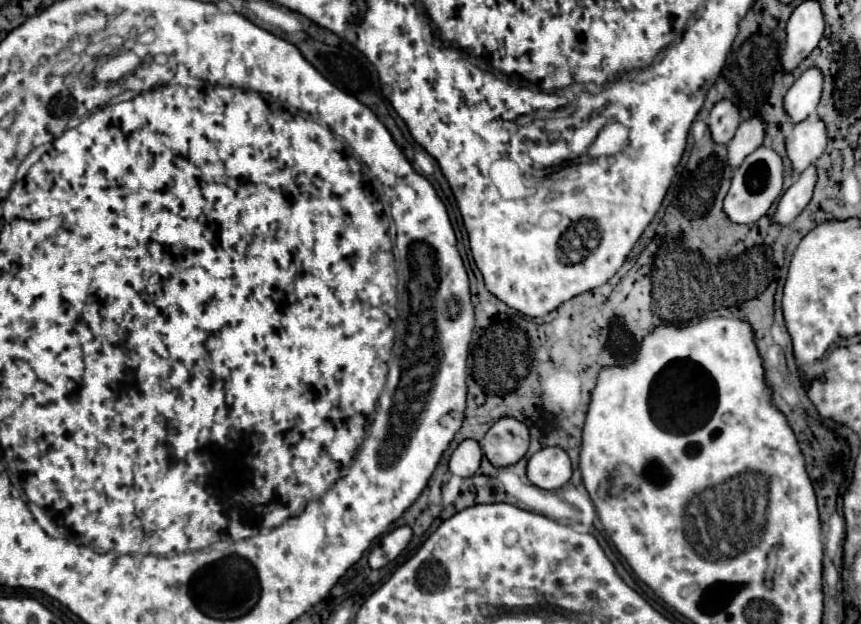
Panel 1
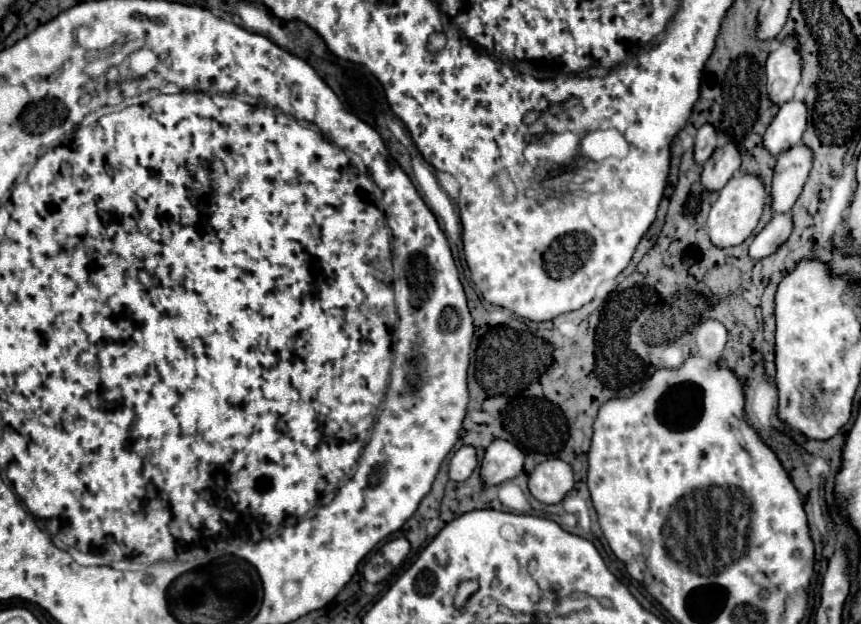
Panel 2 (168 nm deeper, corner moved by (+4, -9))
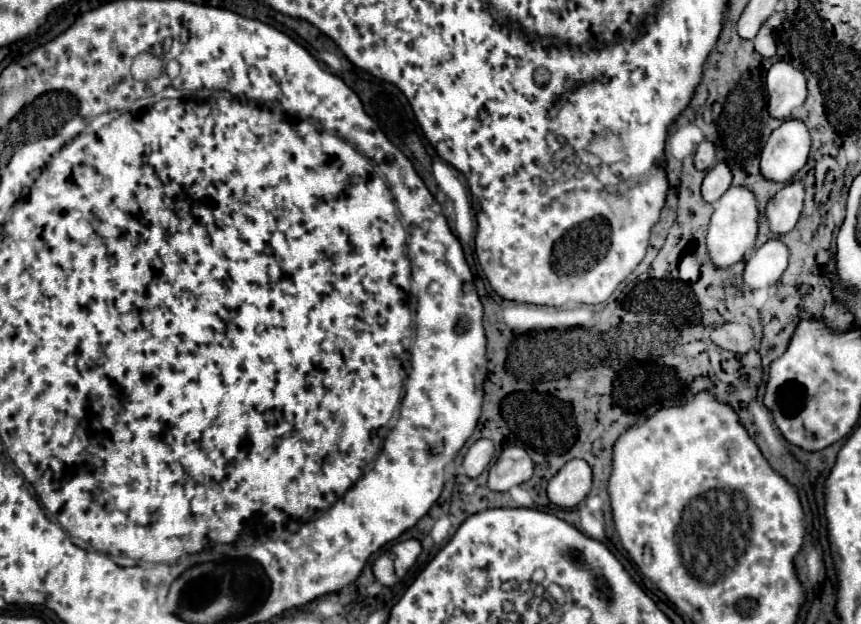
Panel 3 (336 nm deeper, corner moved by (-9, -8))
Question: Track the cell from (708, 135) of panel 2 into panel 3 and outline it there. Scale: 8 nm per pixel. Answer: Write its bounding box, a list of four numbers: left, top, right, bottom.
[694,139,716,171]

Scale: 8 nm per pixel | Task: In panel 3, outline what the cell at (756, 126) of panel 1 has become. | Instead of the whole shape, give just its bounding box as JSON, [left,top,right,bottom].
[702,161,732,203]

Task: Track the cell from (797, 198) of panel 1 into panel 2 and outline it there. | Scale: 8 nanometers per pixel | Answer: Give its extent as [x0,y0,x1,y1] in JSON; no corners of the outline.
[749,214,793,260]

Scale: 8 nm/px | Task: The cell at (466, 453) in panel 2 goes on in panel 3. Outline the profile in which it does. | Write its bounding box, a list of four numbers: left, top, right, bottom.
[462,439,494,477]

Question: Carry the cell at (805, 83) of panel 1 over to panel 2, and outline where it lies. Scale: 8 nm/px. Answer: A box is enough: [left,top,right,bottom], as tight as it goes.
[763,100,807,156]

